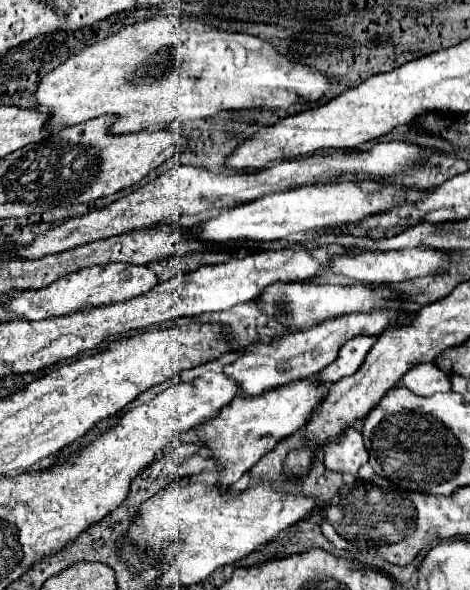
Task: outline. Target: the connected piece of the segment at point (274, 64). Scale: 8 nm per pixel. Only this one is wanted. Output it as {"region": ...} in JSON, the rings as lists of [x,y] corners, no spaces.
{"region":[[[156,16],[156,18],[148,18],[144,22],[136,22],[132,26],[126,26],[122,28],[118,34],[112,34],[110,38],[98,42],[98,44],[92,44],[88,46],[88,50],[82,50],[80,54],[74,54],[70,56],[64,64],[60,64],[56,70],[52,70],[50,74],[46,74],[42,78],[42,82],[38,84],[38,90],[36,90],[36,100],[38,100],[38,106],[44,106],[48,108],[48,112],[52,114],[50,118],[50,128],[52,126],[72,126],[72,124],[80,124],[84,120],[92,120],[96,116],[102,116],[102,114],[116,114],[118,116],[118,122],[110,128],[114,134],[128,134],[128,132],[142,132],[142,130],[148,130],[148,128],[156,128],[156,126],[164,126],[166,122],[182,122],[182,120],[200,120],[200,118],[212,118],[214,114],[218,114],[220,110],[258,110],[258,108],[286,108],[286,106],[292,106],[294,102],[318,102],[322,98],[326,98],[328,94],[328,86],[334,82],[336,78],[324,74],[324,72],[318,72],[316,68],[310,68],[310,66],[304,66],[300,62],[294,62],[294,60],[288,60],[285,55],[280,54],[278,50],[268,43],[260,40],[260,38],[254,38],[254,36],[248,36],[248,34],[242,34],[238,36],[238,32],[226,32],[226,30],[218,30],[218,28],[206,28],[202,24],[196,24],[194,20],[186,20],[186,18],[176,18],[176,16]]]}

